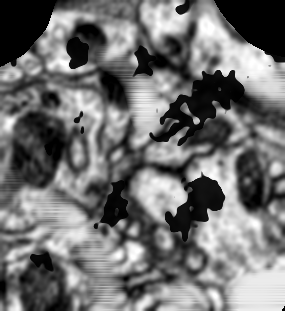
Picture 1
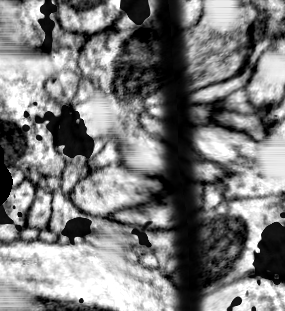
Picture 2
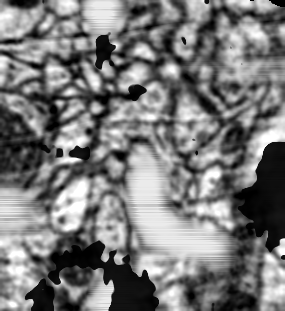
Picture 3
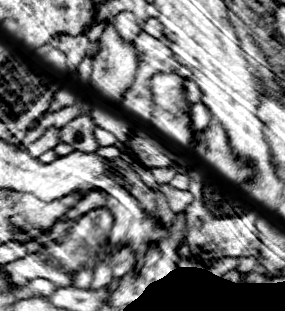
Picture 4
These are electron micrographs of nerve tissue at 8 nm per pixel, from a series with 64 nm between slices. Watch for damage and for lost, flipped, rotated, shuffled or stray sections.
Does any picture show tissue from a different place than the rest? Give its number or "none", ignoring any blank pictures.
none

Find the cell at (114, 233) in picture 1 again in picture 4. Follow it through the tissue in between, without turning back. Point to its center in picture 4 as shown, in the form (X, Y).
(79, 132)

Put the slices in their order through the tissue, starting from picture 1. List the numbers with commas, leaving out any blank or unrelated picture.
1, 3, 2, 4

